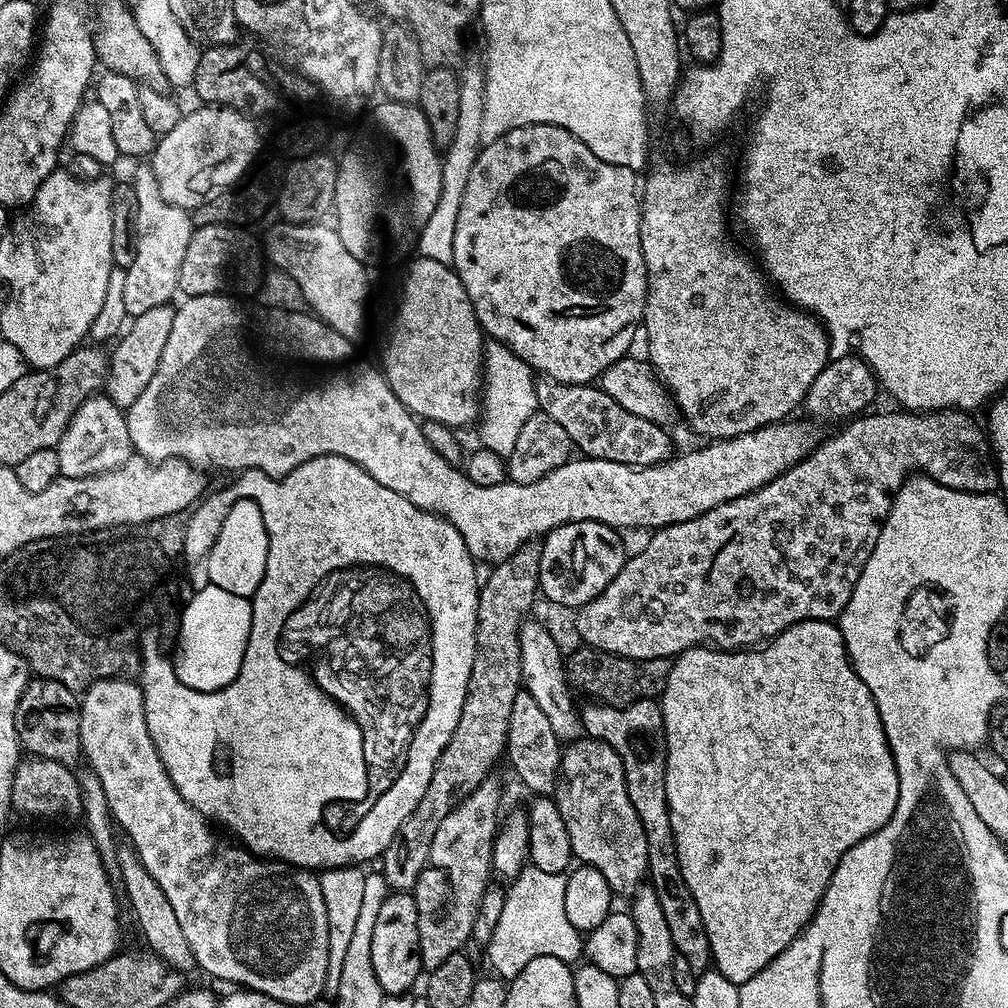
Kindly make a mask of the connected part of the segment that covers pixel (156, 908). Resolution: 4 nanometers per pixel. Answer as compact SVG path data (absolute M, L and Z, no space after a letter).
M131 846L117 847L114 862L116 866L120 866L120 878L124 882L122 890L128 894L127 905L129 902L140 922L140 930L144 934L145 942L148 943L145 945L172 968L185 974L191 973L191 968L197 967L196 958L190 948L190 942L186 940L186 934L182 934L182 925L174 915L174 909L166 899L166 894L162 894L162 886L158 886L154 874L150 874L150 870L140 861L139 853Z

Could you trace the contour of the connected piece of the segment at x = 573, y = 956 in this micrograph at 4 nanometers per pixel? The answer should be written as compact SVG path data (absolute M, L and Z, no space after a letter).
M526 866L507 885L498 927L494 930L494 938L486 946L488 960L492 963L491 971L499 979L510 982L519 972L526 970L526 965L534 962L534 958L549 956L569 962L581 959L584 940L582 933L566 918L566 884L565 873L548 874Z

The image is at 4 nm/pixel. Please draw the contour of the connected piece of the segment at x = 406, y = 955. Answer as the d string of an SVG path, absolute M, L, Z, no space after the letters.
M408 890L389 891L382 910L378 910L378 922L374 922L374 939L370 942L370 956L374 972L382 990L388 996L411 993L416 979L422 976L420 962L420 939L418 938L418 906L415 895Z

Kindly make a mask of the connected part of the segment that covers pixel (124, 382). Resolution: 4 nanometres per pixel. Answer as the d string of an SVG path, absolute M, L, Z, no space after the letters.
M171 303L154 306L154 310L146 310L146 314L138 314L131 321L132 325L129 326L128 333L117 342L116 349L111 349L106 393L108 392L109 398L120 407L120 410L128 409L136 401L138 394L146 390L150 378L154 378L154 370L162 358L162 350L166 350L166 338L170 338L170 329L174 326L175 314L176 308Z

